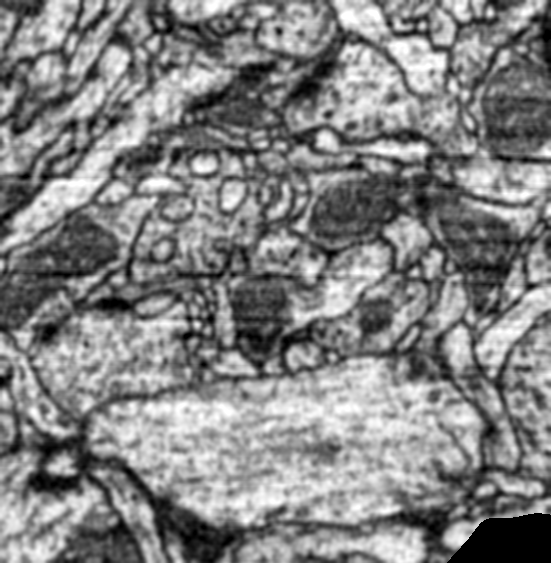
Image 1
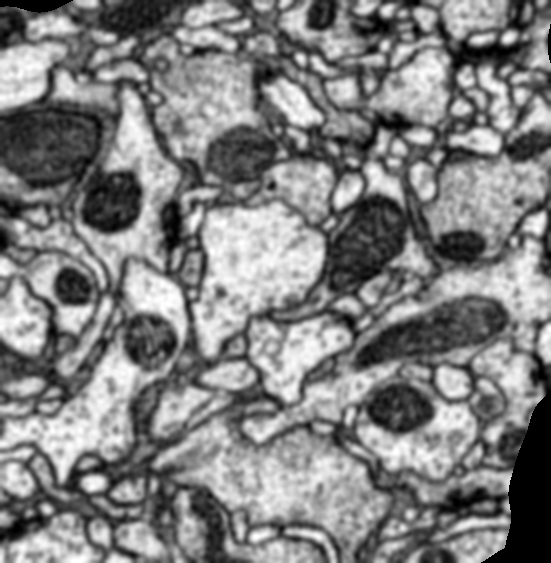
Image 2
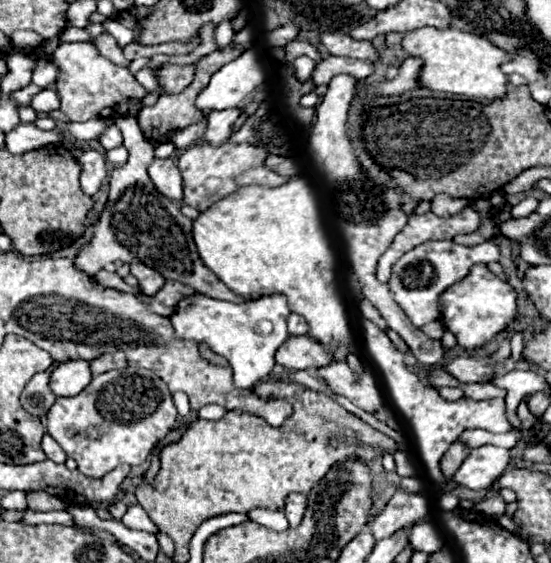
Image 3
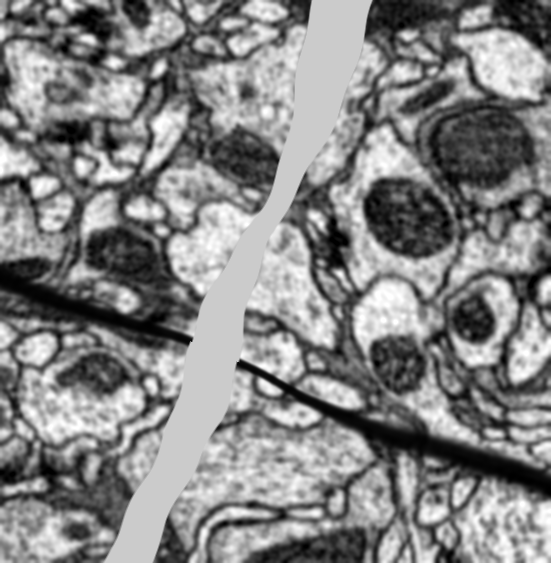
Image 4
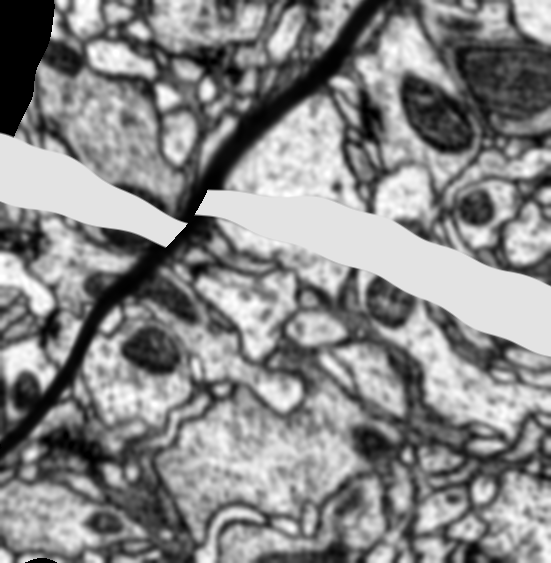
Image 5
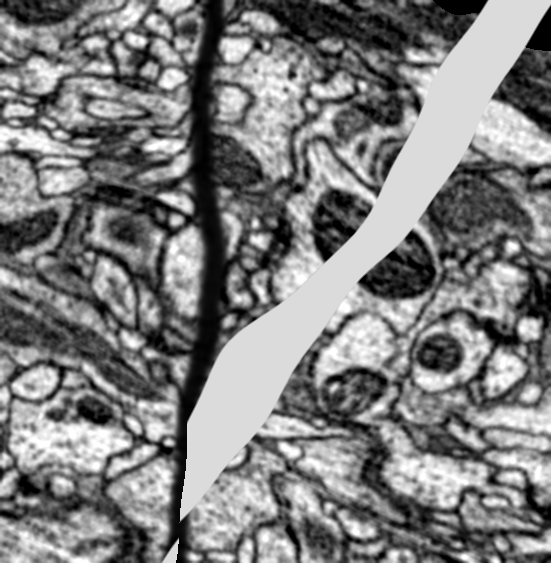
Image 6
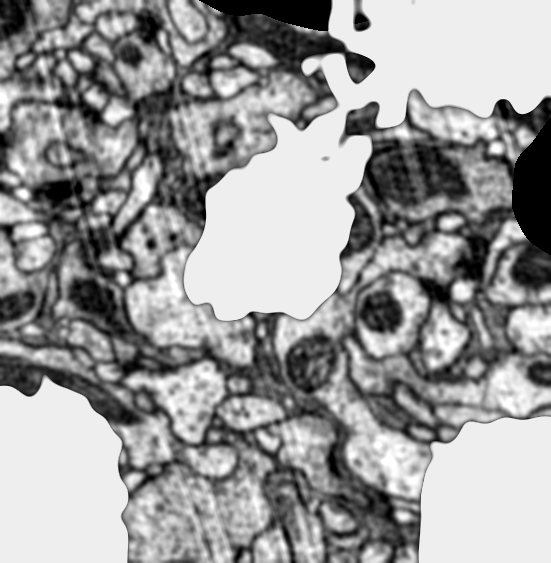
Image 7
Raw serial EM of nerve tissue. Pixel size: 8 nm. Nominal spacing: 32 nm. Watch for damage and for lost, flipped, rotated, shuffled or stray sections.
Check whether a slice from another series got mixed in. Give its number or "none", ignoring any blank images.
1

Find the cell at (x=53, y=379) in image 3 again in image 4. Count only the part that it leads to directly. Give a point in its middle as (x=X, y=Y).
(x=35, y=349)

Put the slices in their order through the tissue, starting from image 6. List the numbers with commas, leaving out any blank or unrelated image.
6, 7, 4, 5, 2, 3

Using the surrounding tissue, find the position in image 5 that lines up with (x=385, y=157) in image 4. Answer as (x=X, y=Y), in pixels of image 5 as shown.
(x=415, y=55)

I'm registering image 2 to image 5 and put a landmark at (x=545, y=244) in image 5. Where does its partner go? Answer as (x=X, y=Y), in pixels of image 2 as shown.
(x=5, y=325)

